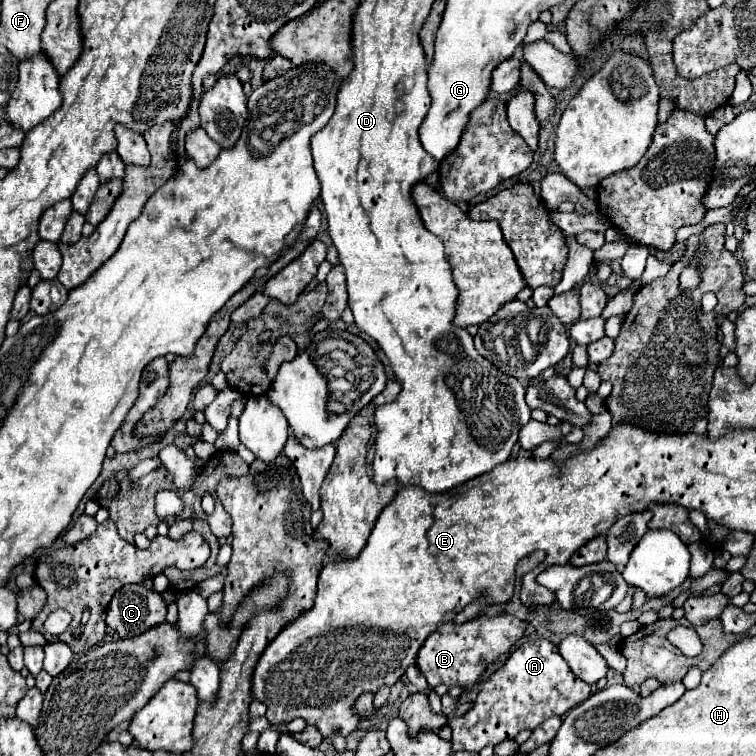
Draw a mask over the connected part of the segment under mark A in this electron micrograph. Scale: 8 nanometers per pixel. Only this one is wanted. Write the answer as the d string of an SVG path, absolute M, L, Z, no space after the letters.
M542 638L528 640L482 684L476 704L466 714L454 716L448 722L452 730L452 750L480 752L484 746L496 746L514 738L520 730L534 730L554 714L566 714L588 696L590 686L572 674L556 644Z

